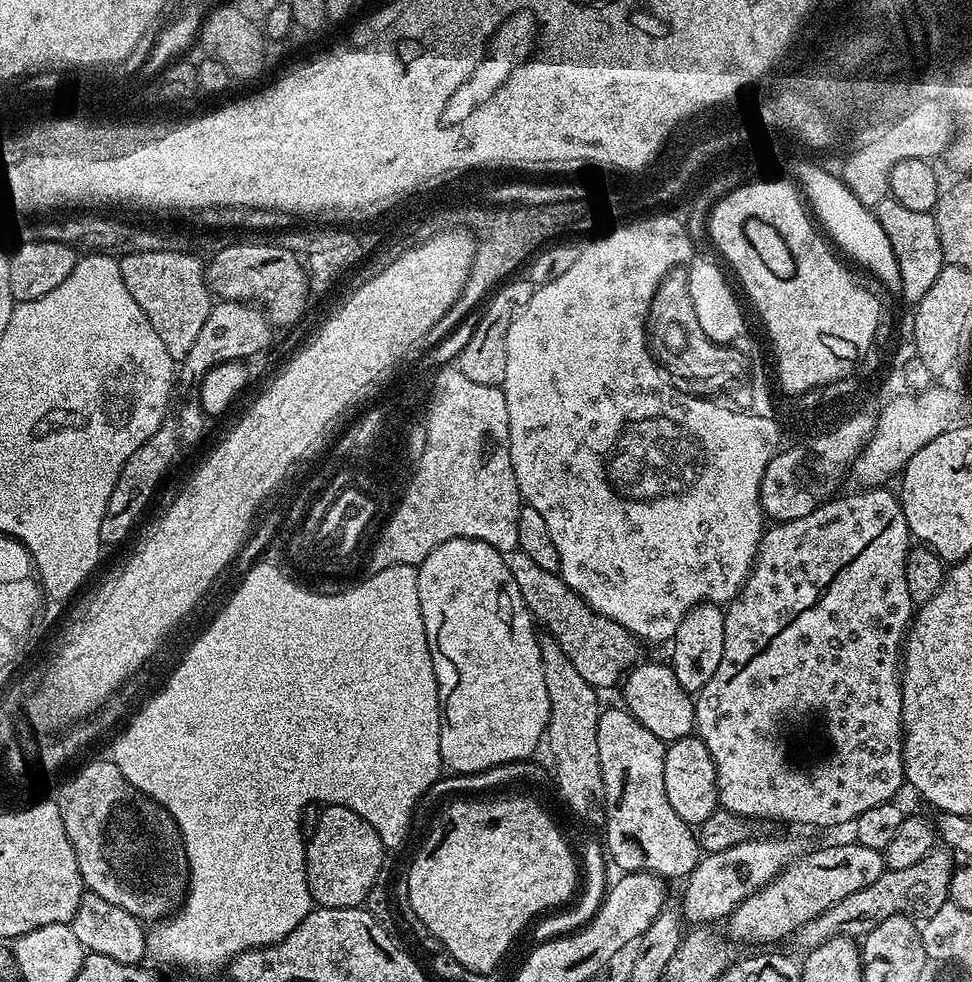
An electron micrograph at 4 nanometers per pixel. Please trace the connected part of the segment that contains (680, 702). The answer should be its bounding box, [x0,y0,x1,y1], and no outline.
[622,662,696,742]

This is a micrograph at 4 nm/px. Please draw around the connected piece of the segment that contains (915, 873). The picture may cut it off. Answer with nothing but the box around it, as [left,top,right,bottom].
[794,850,954,950]

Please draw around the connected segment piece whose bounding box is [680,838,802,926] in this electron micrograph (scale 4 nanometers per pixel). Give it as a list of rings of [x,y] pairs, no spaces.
[[[753,838],[745,843],[739,843],[738,846],[728,847],[726,850],[705,853],[694,870],[685,879],[684,894],[680,902],[681,915],[683,919],[692,926],[712,926],[718,920],[727,919],[735,908],[752,896],[762,886],[770,883],[775,876],[788,867],[793,860],[801,855],[802,849],[792,840],[760,840]]]

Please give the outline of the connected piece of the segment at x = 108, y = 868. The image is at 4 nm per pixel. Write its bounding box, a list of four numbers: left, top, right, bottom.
[58,759,188,922]

